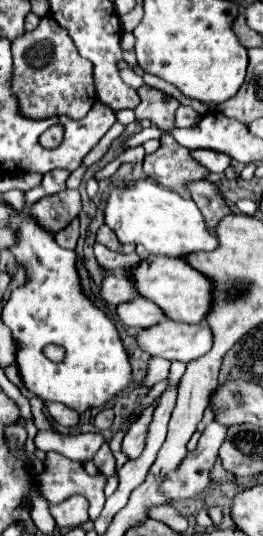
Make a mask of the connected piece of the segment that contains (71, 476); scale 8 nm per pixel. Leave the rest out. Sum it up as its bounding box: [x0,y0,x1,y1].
[38,452,106,520]

